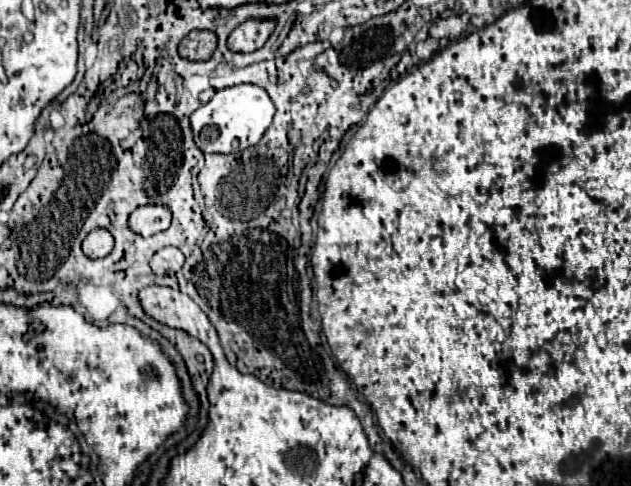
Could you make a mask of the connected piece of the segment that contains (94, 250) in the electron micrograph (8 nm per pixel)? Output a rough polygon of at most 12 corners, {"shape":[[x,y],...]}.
{"shape":[[105,228],[93,230],[83,240],[89,258],[103,258],[113,248],[113,236]]}

